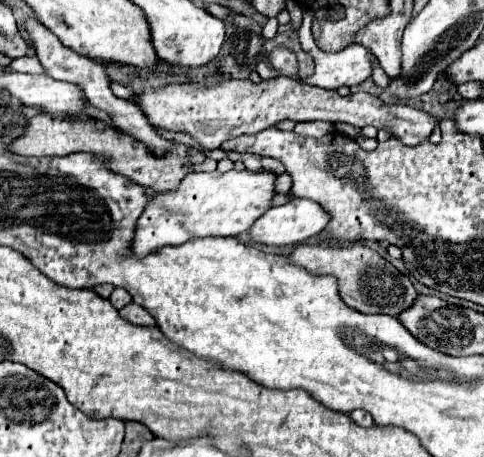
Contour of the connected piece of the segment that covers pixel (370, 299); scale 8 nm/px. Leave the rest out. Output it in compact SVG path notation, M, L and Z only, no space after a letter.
M360 243L298 245L288 257L294 259L296 265L306 267L312 273L334 275L338 279L338 287L344 303L360 313L386 313L398 317L402 311L412 307L414 301L418 299L418 291L414 289L412 281L404 273L400 273L392 263L388 263L376 251Z

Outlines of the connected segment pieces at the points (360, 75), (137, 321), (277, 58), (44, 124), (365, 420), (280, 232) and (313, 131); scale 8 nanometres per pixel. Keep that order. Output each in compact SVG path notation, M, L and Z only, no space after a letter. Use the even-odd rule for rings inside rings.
M304 7L302 27L298 29L300 41L304 41L304 51L314 57L316 69L314 75L300 79L304 85L316 85L322 89L338 89L338 87L352 87L362 83L370 77L370 53L366 47L350 45L340 53L324 53L316 47L312 39L312 13Z
M130 303L130 305L122 307L118 313L120 313L120 317L124 317L126 321L130 321L134 325L156 325L152 315L144 307L140 307L136 303Z
M280 45L268 55L268 65L280 75L280 77L298 77L298 59L296 53L288 47Z
M36 115L24 125L24 133L16 137L8 145L8 149L18 155L34 155L34 157L44 157L44 155L56 157L56 155L70 155L70 153L80 153L80 151L90 153L90 155L100 155L104 163L108 163L110 171L126 175L130 181L154 191L172 189L176 187L176 183L180 183L180 179L184 179L186 173L190 173L190 171L184 171L184 163L180 163L180 157L176 155L168 155L168 159L154 157L142 143L134 143L130 135L118 135L114 127L108 127L108 131L100 131L100 127L96 127L96 123L88 123L88 119L48 119L48 115Z
M356 409L356 411L352 411L352 413L350 413L350 417L352 417L352 421L354 421L354 423L358 423L358 425L364 425L364 427L374 425L372 415L370 415L368 411L364 411L364 409Z
M292 199L290 203L282 207L268 209L260 219L256 219L254 225L246 233L246 239L250 243L268 245L268 247L288 247L288 245L296 245L318 235L326 227L326 223L328 223L328 213L322 211L318 203L306 201L306 199Z
M304 121L304 123L298 123L294 131L296 131L298 135L318 139L318 137L322 137L322 135L332 133L332 125L326 123L326 121Z

